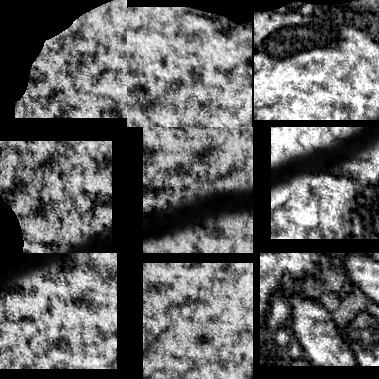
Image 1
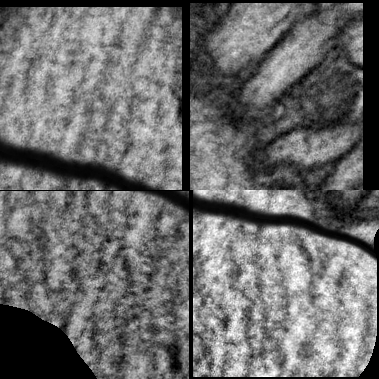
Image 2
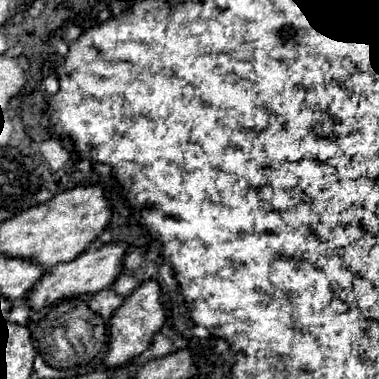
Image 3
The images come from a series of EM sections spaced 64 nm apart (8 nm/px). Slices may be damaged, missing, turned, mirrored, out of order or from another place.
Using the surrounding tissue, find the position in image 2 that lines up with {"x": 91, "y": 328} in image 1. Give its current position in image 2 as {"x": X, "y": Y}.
{"x": 274, "y": 302}

